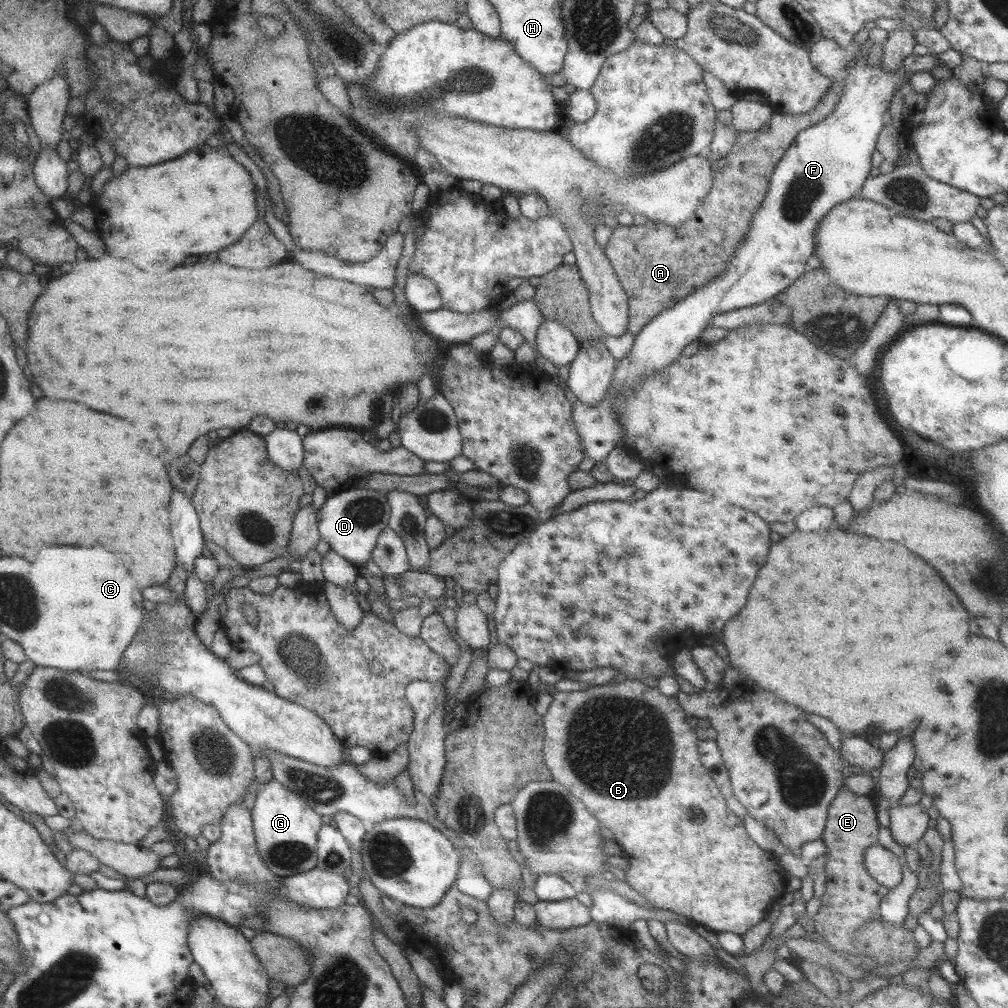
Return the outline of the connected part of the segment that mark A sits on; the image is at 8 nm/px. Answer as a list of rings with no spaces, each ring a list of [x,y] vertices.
[[[843,79],[832,80],[817,106],[805,114],[773,112],[768,131],[737,131],[729,152],[711,163],[713,184],[691,218],[682,225],[669,226],[647,220],[643,225],[617,225],[612,229],[603,254],[614,269],[628,303],[627,332],[637,335],[654,316],[708,284],[718,276],[735,247],[747,235],[751,217],[761,206],[770,186],[771,173],[800,130],[825,118],[843,93]]]

